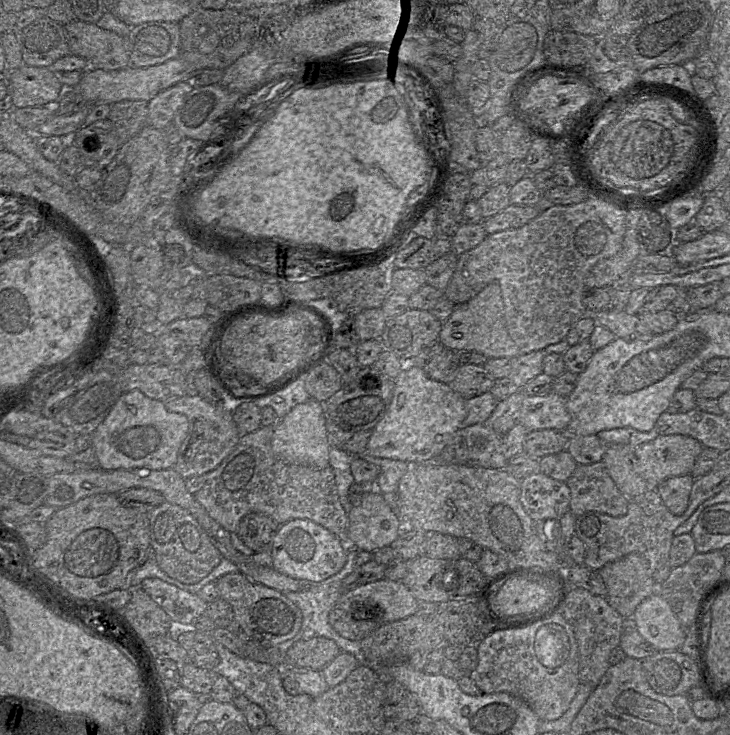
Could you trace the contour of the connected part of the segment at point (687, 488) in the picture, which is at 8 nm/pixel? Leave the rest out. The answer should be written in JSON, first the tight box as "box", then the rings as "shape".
{"box":[657,474,694,515],"shape":[[[686,474],[665,479],[657,486],[658,494],[671,513],[682,515],[686,511],[694,479]]]}

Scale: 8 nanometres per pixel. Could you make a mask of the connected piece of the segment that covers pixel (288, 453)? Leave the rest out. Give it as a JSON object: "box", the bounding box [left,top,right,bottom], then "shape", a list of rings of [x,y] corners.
{"box":[271,398,331,469],"shape":[[[312,398],[296,405],[275,424],[271,447],[275,456],[284,462],[318,469],[329,467],[331,445],[326,428],[325,405]]]}

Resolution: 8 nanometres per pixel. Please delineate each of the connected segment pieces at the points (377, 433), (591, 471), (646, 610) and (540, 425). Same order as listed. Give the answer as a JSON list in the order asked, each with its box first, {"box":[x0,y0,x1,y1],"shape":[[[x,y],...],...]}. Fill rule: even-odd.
[{"box":[367,363,467,464],"shape":[[[407,363],[395,379],[393,397],[384,417],[371,430],[367,454],[409,464],[435,462],[467,416],[466,399],[448,384],[431,379],[418,365]]]},{"box":[566,461,630,517],"shape":[[[601,461],[590,465],[577,465],[566,484],[571,492],[570,511],[576,517],[587,512],[599,512],[619,517],[628,511],[630,499],[620,492]]]},{"box":[632,591,687,651],"shape":[[[658,591],[637,606],[632,618],[641,636],[657,651],[679,650],[686,639],[687,629],[683,628],[669,603]]]},{"box":[519,392,571,430],"shape":[[[553,392],[542,396],[526,396],[520,410],[519,424],[528,430],[566,430],[571,415],[566,408],[567,397]]]}]

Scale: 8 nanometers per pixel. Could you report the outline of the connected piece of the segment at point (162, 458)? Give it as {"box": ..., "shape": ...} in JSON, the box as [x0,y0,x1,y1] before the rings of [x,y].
{"box":[92,390,189,471],"shape":[[[139,390],[124,392],[104,421],[92,434],[92,443],[96,451],[99,468],[103,470],[154,471],[173,468],[180,447],[189,433],[188,418],[169,411],[165,403],[152,399]]]}

